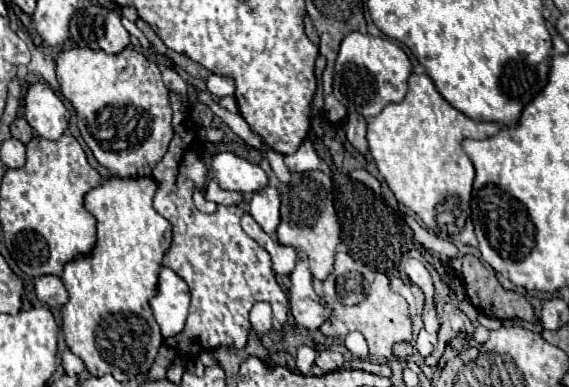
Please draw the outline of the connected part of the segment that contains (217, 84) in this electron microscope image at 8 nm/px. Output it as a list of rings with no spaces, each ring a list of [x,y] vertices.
[[[211,74],[207,78],[207,92],[211,92],[217,98],[229,96],[229,94],[235,92],[235,82],[229,76],[215,76],[215,74]]]

